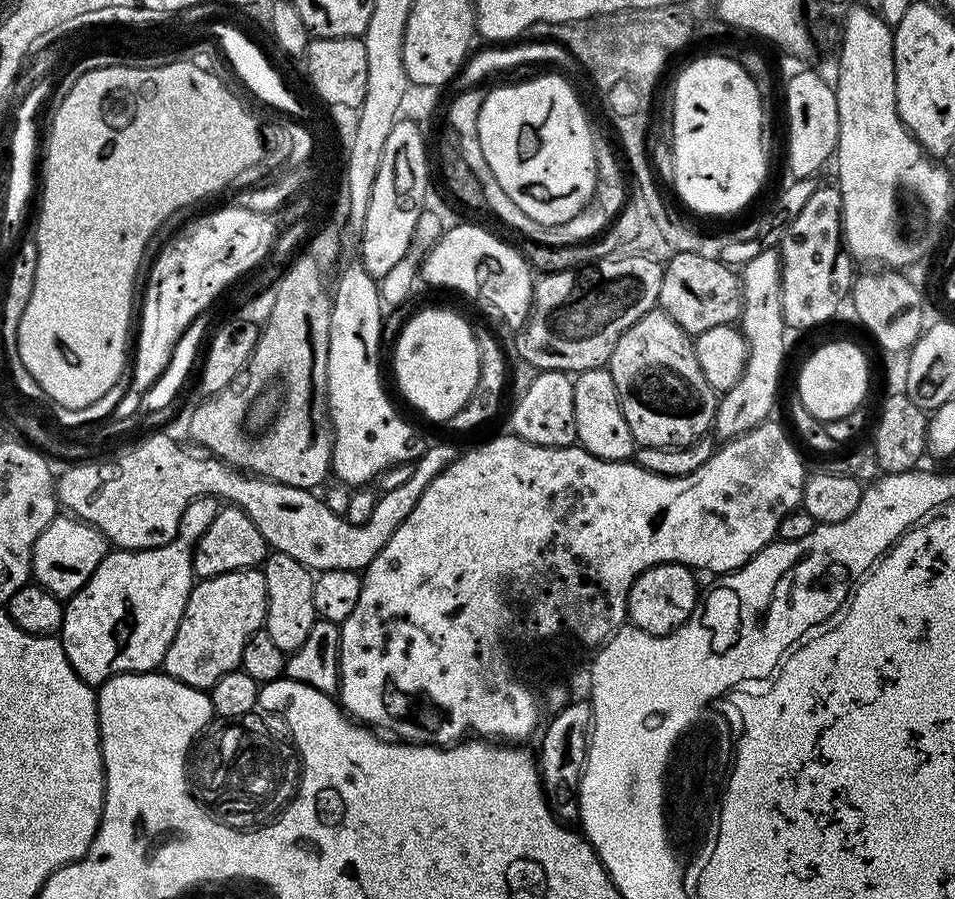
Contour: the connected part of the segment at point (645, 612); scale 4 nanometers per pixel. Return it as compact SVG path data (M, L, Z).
M659 564L646 570L634 582L628 595L628 620L631 627L649 632L651 636L669 636L683 626L698 603L697 573L686 564Z

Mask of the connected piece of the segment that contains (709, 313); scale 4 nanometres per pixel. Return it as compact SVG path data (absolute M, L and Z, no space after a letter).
M677 252L668 256L664 264L664 277L659 307L682 330L695 338L702 330L723 324L735 325L740 318L740 277L721 259L702 258L698 252Z

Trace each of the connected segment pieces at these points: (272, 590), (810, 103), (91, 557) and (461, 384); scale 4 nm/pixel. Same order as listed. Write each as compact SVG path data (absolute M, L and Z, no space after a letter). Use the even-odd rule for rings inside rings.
M269 551L263 562L262 571L266 578L268 591L268 609L264 619L264 628L274 638L274 643L284 653L290 654L306 642L306 634L310 634L310 626L318 619L314 606L314 576L302 562L294 562L281 552Z
M800 72L789 78L784 96L788 99L788 168L793 177L815 177L819 168L833 159L836 150L836 139L840 133L836 89L816 72Z
M57 514L50 526L46 526L42 534L38 534L38 542L34 542L32 580L50 594L61 598L70 597L82 590L82 586L86 586L109 551L108 541L93 524L77 520L71 514Z
M428 308L420 312L400 332L396 340L396 357L392 364L396 367L396 384L400 392L421 412L432 420L451 421L452 415L474 394L480 373L480 351L473 325L467 324L456 312L448 308Z

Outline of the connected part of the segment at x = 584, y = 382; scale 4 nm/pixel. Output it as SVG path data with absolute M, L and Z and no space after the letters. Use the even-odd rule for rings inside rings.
M607 367L595 368L579 373L574 380L574 422L579 447L585 448L603 460L633 459L638 447L636 439L622 418L622 406L618 402L618 390L614 390L614 378Z

